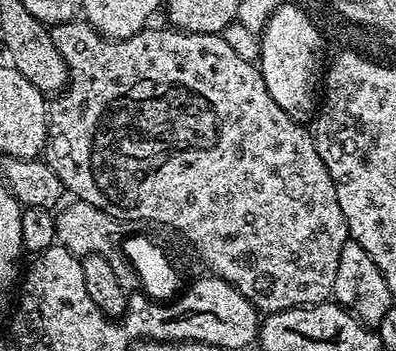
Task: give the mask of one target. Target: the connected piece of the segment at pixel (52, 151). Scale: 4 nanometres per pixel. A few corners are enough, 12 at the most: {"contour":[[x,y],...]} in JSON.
{"contour":[[52,27],[76,201],[258,312],[330,301],[329,169],[219,34]]}

